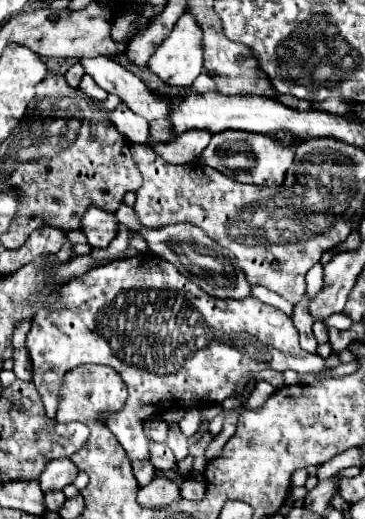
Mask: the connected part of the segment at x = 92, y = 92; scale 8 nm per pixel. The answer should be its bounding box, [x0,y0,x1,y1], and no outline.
[80,75,106,99]

